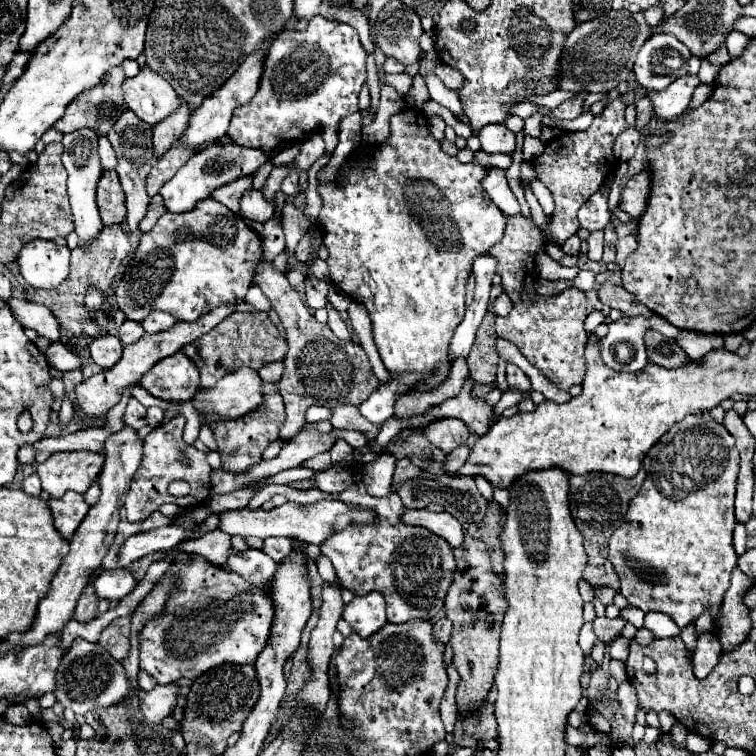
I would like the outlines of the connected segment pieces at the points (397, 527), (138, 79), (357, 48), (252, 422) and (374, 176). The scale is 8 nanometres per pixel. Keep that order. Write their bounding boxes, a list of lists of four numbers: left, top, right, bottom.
[[247,483,453,623],[123,65,181,125],[227,17,367,157],[211,383,285,473],[317,109,505,391]]

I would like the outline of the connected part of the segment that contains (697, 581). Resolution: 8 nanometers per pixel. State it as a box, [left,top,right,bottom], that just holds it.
[609,415,739,627]

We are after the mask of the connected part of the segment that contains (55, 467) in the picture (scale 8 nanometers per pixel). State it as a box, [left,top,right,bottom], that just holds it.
[35,451,103,499]

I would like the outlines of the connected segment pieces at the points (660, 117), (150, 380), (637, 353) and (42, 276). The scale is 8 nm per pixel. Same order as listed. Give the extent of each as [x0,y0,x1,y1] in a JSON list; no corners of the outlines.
[[647,75,699,123],[141,351,199,401],[601,317,683,373],[17,239,69,289]]

